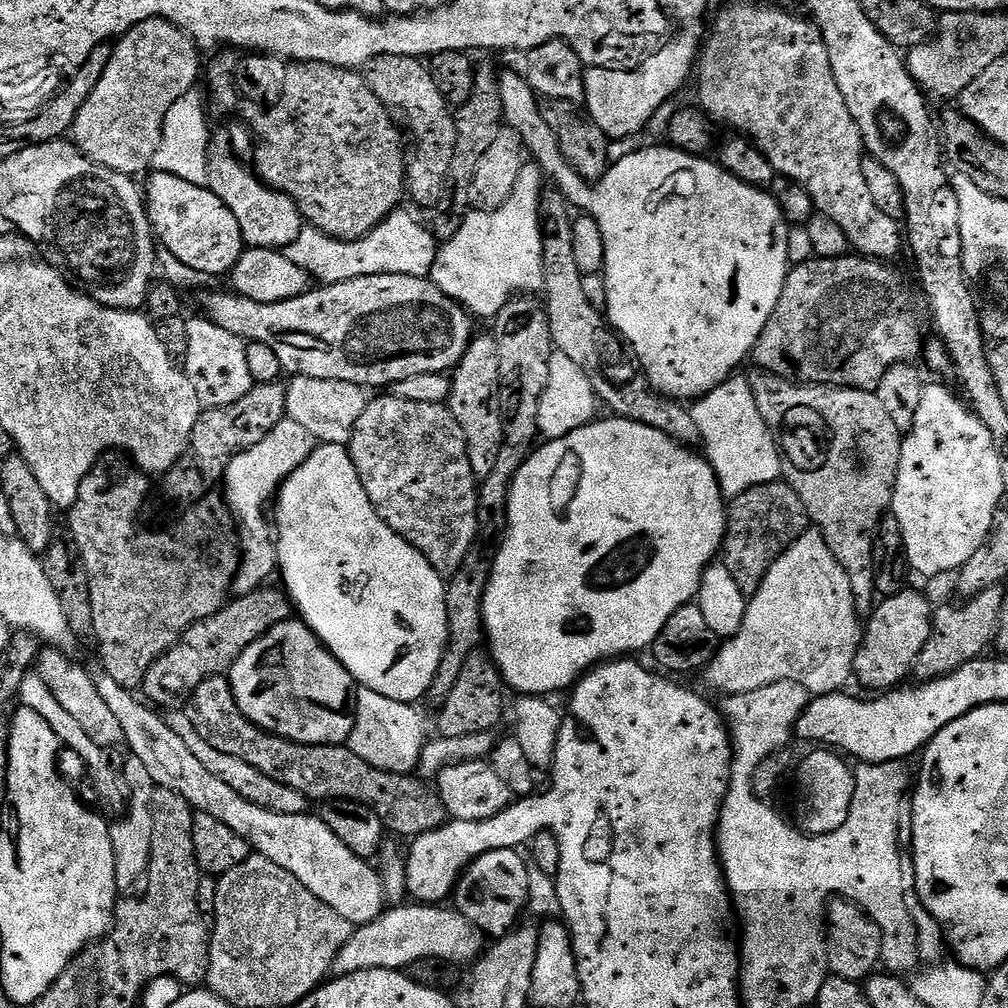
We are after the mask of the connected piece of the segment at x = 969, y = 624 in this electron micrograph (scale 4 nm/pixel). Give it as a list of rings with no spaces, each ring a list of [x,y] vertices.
[[[1003,587],[982,590],[982,594],[965,599],[957,608],[935,609],[932,617],[932,636],[918,654],[914,676],[917,681],[927,682],[950,674],[971,660],[983,657],[993,647],[996,631],[1000,628],[1000,611],[1006,599]]]

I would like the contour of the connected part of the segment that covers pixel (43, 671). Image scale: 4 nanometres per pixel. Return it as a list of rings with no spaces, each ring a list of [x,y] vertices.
[[[52,646],[41,651],[38,657],[38,674],[42,678],[42,682],[46,682],[46,686],[50,686],[54,698],[58,698],[58,702],[62,702],[62,706],[73,715],[78,726],[82,726],[82,730],[86,730],[86,734],[90,734],[90,738],[94,738],[94,742],[98,742],[100,748],[111,750],[115,744],[118,746],[124,744],[122,722],[118,722],[118,718],[114,718],[110,706],[106,706],[106,702],[102,702],[102,694],[98,694],[98,690],[92,685],[93,673],[91,671],[87,672],[82,665],[75,664],[64,653],[64,650]]]

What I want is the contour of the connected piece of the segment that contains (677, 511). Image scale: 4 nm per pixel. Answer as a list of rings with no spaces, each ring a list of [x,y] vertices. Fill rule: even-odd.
[[[600,418],[564,437],[541,443],[512,480],[506,527],[496,549],[496,561],[484,595],[484,630],[486,644],[489,644],[487,647],[496,667],[500,669],[500,675],[503,676],[505,685],[511,691],[513,688],[516,694],[551,697],[551,692],[571,689],[585,673],[595,669],[601,662],[627,657],[624,656],[627,652],[651,649],[662,626],[666,626],[670,614],[674,614],[674,610],[678,610],[683,604],[695,601],[704,571],[721,551],[724,528],[728,525],[726,497],[720,491],[718,478],[707,459],[689,445],[680,444],[674,438],[662,434],[662,430],[654,430],[633,420],[608,419],[612,420]]]

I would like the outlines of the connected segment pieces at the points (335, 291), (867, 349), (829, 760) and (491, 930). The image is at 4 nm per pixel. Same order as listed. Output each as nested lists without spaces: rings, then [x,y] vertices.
[[[359,276],[353,280],[316,287],[303,292],[301,296],[273,304],[254,302],[231,290],[212,292],[204,300],[204,312],[209,320],[241,340],[270,346],[285,373],[354,382],[369,390],[384,390],[387,384],[398,386],[406,378],[414,378],[414,374],[444,374],[455,369],[474,335],[474,320],[468,309],[442,294],[442,290],[438,290],[431,279],[423,276]]]
[[[849,254],[838,258],[821,260],[813,258],[795,265],[786,278],[786,286],[782,290],[782,298],[778,298],[778,306],[774,306],[774,314],[770,314],[770,322],[766,322],[766,330],[758,338],[752,350],[751,359],[756,360],[755,367],[771,374],[780,376],[784,380],[795,380],[802,384],[820,384],[821,382],[842,382],[846,388],[860,388],[864,392],[871,392],[882,382],[882,374],[888,368],[905,362],[916,362],[921,359],[926,336],[920,333],[920,316],[916,313],[916,300],[912,297],[912,288],[904,281],[904,276],[898,269],[892,268],[891,263],[873,260],[871,256]]]
[[[832,750],[818,751],[822,752],[810,753],[796,772],[794,824],[801,832],[806,832],[810,836],[830,834],[841,828],[850,814],[850,806],[856,793],[856,773],[851,767],[848,769],[849,761]]]
[[[496,846],[493,852],[484,850],[479,853],[480,856],[471,861],[468,867],[460,874],[460,879],[455,881],[454,893],[456,892],[456,904],[454,903],[455,911],[458,911],[468,919],[468,921],[480,929],[488,938],[499,938],[505,936],[513,928],[517,927],[520,915],[526,912],[528,907],[528,872],[530,864],[527,859],[523,860],[518,853],[515,852],[515,847],[512,846]]]

